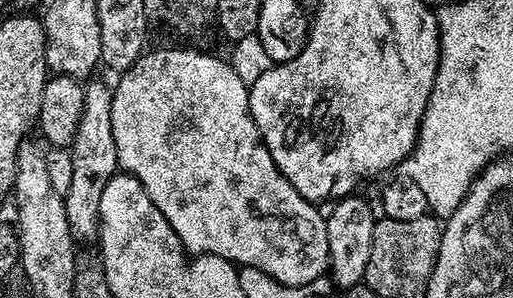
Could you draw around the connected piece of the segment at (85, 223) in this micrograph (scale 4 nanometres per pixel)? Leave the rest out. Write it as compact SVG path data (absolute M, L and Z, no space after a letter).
M92 80L88 81L90 84L84 85L83 114L79 118L73 143L68 149L75 166L71 170L71 190L67 190L67 194L63 197L67 210L67 226L71 230L74 241L77 242L98 239L99 198L103 198L103 186L107 186L109 179L119 172L115 134L111 134L113 89L101 80Z

